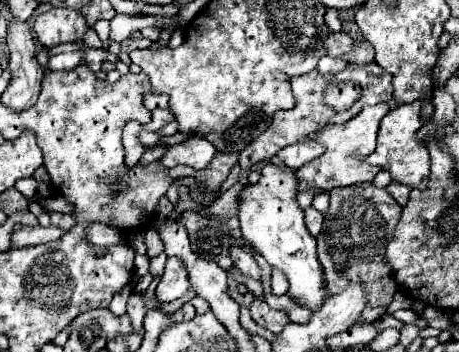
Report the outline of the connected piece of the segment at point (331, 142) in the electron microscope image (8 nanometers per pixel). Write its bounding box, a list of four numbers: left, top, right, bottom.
[295,104,389,192]

